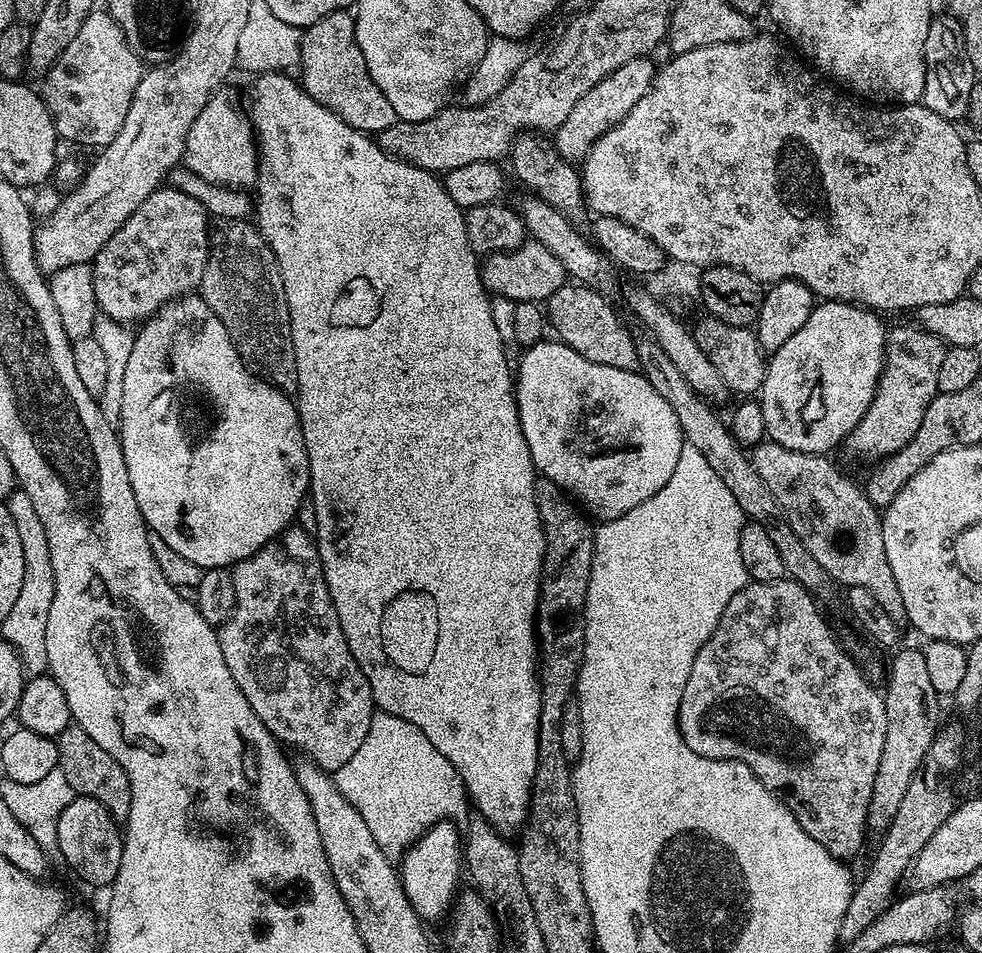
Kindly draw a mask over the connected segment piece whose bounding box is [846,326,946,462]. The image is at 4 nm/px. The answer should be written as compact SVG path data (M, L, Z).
M919 326L896 328L887 333L884 342L884 369L880 371L880 381L874 398L858 426L849 434L846 449L852 456L879 462L885 456L893 456L922 426L926 406L938 394L938 369L946 347L943 340L924 331Z

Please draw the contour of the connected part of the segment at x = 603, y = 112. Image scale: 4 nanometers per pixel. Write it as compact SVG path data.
M648 56L630 58L630 62L626 62L626 66L614 70L614 74L602 78L602 82L598 82L598 86L594 86L594 90L582 94L582 98L578 98L574 110L570 110L570 118L566 118L566 122L562 122L562 126L554 133L554 143L563 160L583 161L594 146L594 142L598 142L598 138L602 138L602 134L609 132L614 125L622 122L622 118L626 118L626 114L630 114L630 110L634 110L638 98L642 98L642 94L646 94L652 88L652 81L656 79L658 68L655 63L652 65L650 61Z

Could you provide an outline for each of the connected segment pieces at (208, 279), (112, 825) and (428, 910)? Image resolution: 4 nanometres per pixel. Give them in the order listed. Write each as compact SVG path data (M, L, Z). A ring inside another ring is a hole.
M237 219L210 232L208 265L198 292L226 326L238 354L253 373L289 394L296 391L296 355L288 299L276 255L255 223Z
M73 795L70 806L66 806L66 810L62 810L62 814L58 818L58 842L54 846L55 851L60 851L60 856L85 880L88 884L93 884L96 888L107 889L118 874L118 866L122 866L122 839L121 825L112 817L110 810L106 810L106 806L102 806L102 802L98 802L89 796Z
M439 820L432 828L412 841L399 861L400 881L410 898L410 906L420 915L421 921L443 921L449 915L458 895L460 872L462 876L462 832L453 821Z

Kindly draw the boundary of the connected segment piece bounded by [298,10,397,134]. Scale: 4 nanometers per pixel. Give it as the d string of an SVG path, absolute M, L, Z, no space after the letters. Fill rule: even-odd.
M345 10L326 14L318 22L314 22L309 28L303 29L304 37L300 43L300 63L298 65L299 83L305 92L310 94L322 106L326 106L334 114L342 118L350 126L354 126L360 132L378 134L386 130L386 126L395 124L397 121L394 114L394 106L386 102L386 94L378 90L374 78L370 78L370 70L366 70L366 58L362 58L362 50L356 41L356 21L351 11Z

